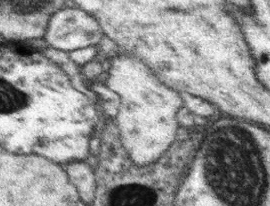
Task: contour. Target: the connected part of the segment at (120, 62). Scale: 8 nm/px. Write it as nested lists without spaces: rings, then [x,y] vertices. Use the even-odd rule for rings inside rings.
[[[118,55],[109,61],[112,65],[110,77],[104,85],[121,98],[121,107],[114,120],[120,133],[122,148],[137,167],[150,165],[158,161],[176,139],[179,128],[179,123],[176,123],[177,114],[183,107],[182,94],[168,89],[144,63],[134,57]]]

